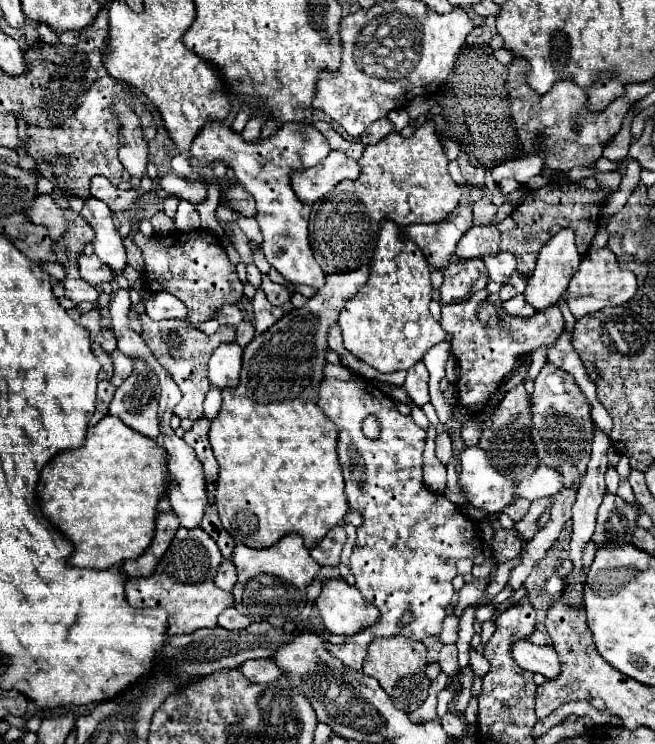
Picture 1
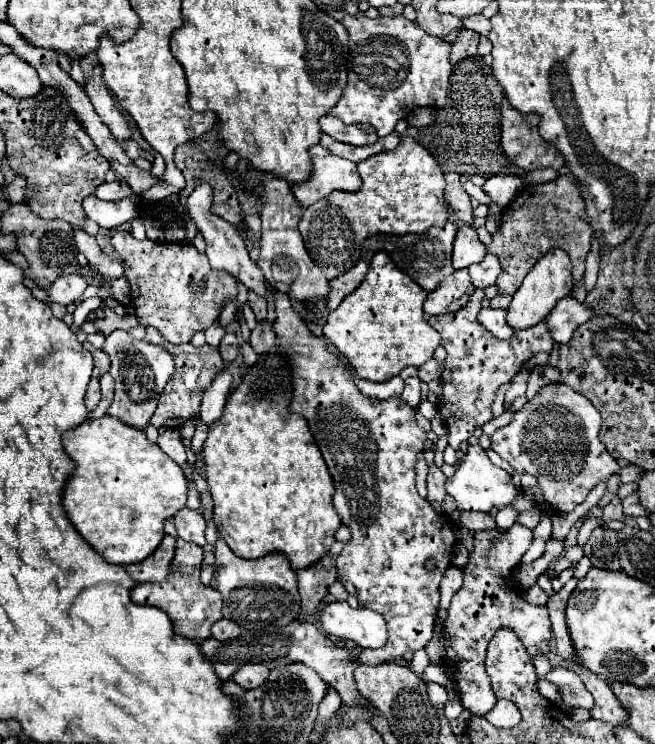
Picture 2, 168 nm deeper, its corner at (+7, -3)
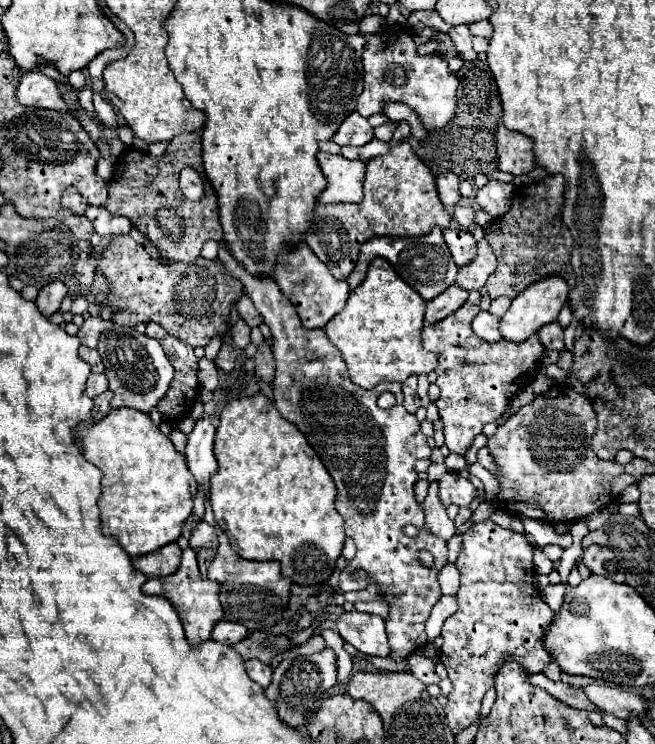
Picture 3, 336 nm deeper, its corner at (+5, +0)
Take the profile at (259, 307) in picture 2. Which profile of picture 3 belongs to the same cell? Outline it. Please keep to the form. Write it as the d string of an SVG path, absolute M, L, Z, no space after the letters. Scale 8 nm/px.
M243 295L243 297L237 301L237 313L239 313L239 317L241 317L249 327L259 327L259 325L263 323L261 315L257 313L255 305L249 301L247 295Z

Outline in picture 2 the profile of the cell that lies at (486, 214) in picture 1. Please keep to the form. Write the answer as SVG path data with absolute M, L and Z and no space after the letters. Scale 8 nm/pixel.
M447 173L445 176L447 190L447 200L449 200L449 206L453 208L455 216L463 222L463 224L473 224L475 216L473 216L473 206L471 206L471 198L467 196L467 192L463 190L460 182L460 174Z

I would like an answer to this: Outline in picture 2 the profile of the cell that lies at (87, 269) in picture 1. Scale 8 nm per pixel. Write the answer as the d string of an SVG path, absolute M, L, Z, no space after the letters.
M69 274L69 276L57 278L55 284L51 284L49 288L49 302L67 306L75 298L79 298L85 288L87 288L87 278L81 274Z

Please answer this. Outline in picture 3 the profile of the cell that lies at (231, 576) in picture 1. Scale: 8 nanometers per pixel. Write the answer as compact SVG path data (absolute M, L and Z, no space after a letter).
M197 549L197 561L199 561L199 571L203 577L207 577L207 567L215 557L215 549Z

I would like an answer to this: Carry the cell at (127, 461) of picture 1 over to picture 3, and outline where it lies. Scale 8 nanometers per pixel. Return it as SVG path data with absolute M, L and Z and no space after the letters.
M113 409L99 423L81 425L77 429L77 435L83 455L103 473L101 497L97 503L101 509L103 533L113 535L131 557L151 553L155 549L161 549L163 545L177 541L181 537L183 523L193 511L191 485L195 485L195 481L187 469L185 457L175 451L171 439L163 435L157 425L153 425L149 413L141 413L135 409Z

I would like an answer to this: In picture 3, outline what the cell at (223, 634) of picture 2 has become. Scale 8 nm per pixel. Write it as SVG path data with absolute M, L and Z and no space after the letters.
M219 621L213 629L213 639L223 643L223 645L235 645L237 641L243 641L249 635L249 631L239 625L239 623L231 623L231 621Z

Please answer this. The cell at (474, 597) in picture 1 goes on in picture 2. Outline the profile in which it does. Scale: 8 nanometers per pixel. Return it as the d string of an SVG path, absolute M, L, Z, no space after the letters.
M519 524L509 530L483 530L475 532L475 548L469 554L469 562L463 568L463 586L455 592L449 616L445 620L445 650L447 660L443 662L447 676L459 686L461 702L471 714L487 714L497 698L491 692L489 676L485 674L485 650L495 630L501 626L509 626L523 640L529 656L539 652L549 652L551 640L551 622L547 616L547 608L531 606L521 598L517 584L513 582L513 570L519 566L521 556L529 550L533 542L533 532Z

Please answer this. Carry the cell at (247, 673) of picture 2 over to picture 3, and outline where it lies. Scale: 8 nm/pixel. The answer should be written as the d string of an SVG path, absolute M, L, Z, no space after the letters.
M249 659L249 661L245 661L245 667L247 667L249 677L251 677L255 683L259 683L263 689L271 683L271 673L273 673L273 669L271 669L267 663L257 661L257 659Z

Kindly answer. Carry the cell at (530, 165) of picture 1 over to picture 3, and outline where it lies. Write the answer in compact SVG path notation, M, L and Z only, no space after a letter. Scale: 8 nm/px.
M489 181L485 187L477 189L475 193L475 203L487 211L493 219L503 217L509 207L511 207L511 197L513 197L513 183L501 183L501 181Z

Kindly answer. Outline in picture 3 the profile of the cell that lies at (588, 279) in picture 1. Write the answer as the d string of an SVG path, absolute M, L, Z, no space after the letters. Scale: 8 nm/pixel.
M557 321L545 325L537 335L539 335L541 345L543 345L547 351L551 351L551 349L555 349L555 351L565 349L565 345L563 345L563 329L559 327Z

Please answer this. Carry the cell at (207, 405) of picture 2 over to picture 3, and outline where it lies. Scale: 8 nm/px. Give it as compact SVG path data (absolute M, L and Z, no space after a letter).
M199 419L189 433L187 447L185 447L185 459L187 467L197 483L197 487L205 493L205 499L209 497L209 479L213 473L217 473L217 461L213 455L213 439L215 439L215 427L209 419Z

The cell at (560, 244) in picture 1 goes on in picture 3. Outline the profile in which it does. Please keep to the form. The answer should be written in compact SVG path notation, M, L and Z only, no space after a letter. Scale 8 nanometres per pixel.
M547 277L547 279L541 279L541 281L533 283L519 297L513 299L509 311L503 315L503 319L499 323L501 337L507 339L507 341L513 341L513 343L521 343L521 341L529 339L543 325L547 325L547 323L551 323L551 321L557 319L561 307L567 301L567 293L569 293L569 287L565 285L563 277Z

